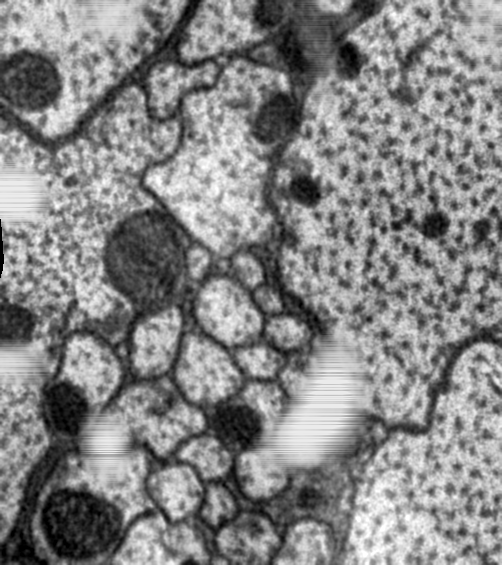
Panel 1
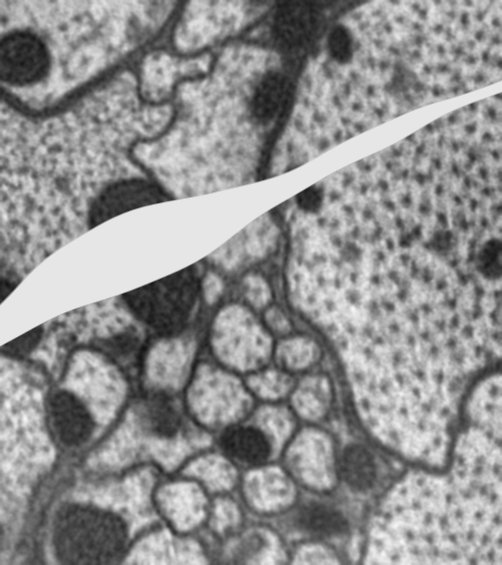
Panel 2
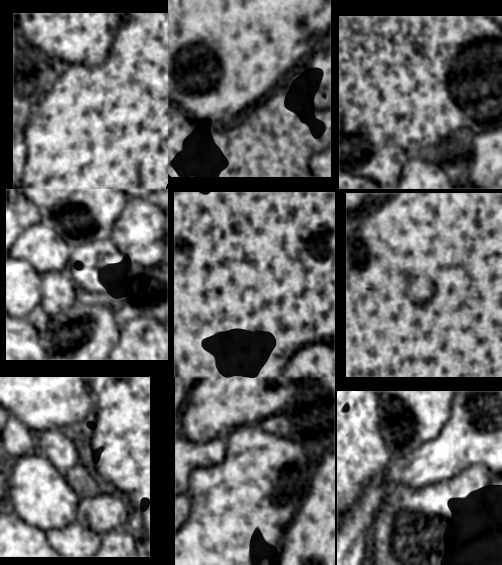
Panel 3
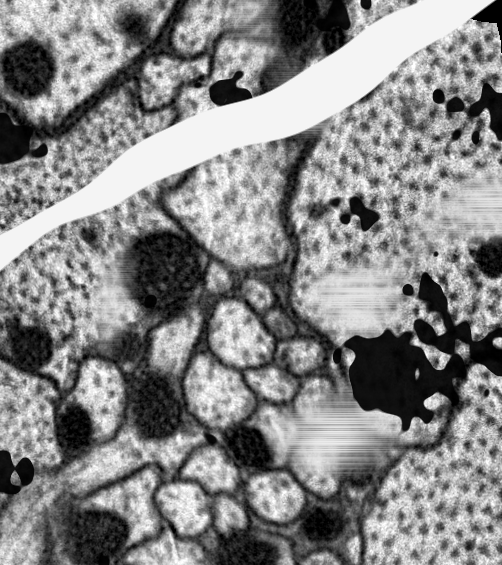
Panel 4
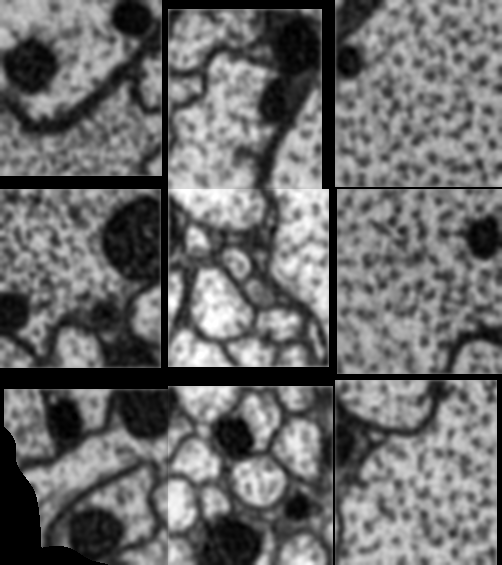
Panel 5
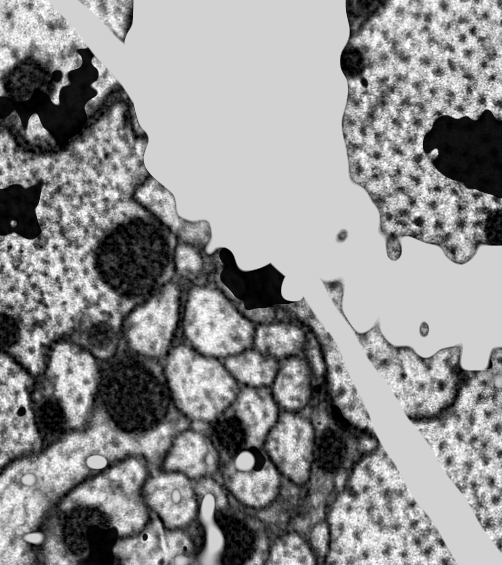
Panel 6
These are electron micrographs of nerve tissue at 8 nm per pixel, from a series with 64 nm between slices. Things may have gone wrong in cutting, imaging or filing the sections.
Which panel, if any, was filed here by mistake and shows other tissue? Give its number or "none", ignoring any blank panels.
none

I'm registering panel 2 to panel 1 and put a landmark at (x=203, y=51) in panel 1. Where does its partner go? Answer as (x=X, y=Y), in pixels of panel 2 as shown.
(x=198, y=41)

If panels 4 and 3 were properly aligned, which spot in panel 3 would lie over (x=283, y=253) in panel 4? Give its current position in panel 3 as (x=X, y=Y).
(x=83, y=410)

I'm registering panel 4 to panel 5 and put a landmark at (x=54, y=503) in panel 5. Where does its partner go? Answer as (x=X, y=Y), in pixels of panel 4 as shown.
(x=59, y=505)

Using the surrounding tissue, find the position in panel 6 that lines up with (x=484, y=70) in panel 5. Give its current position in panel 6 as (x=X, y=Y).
(x=494, y=64)

